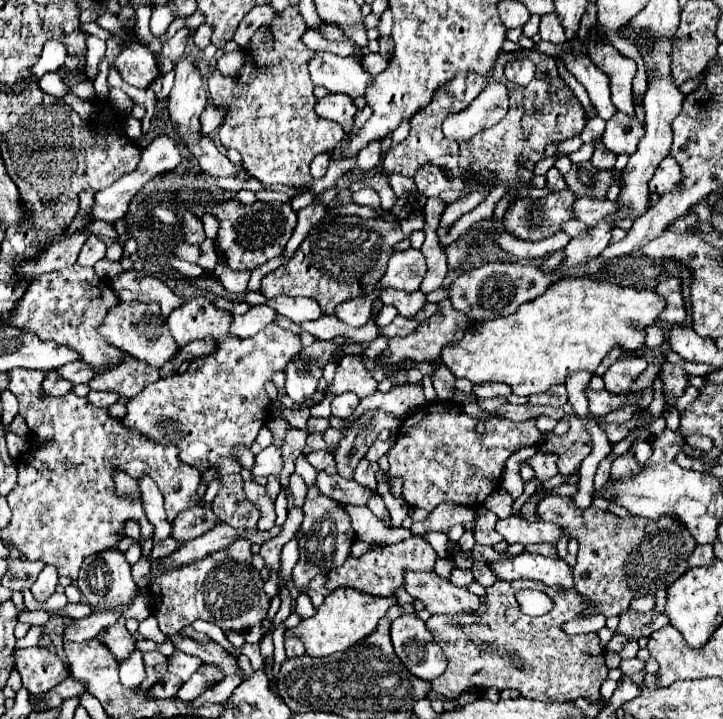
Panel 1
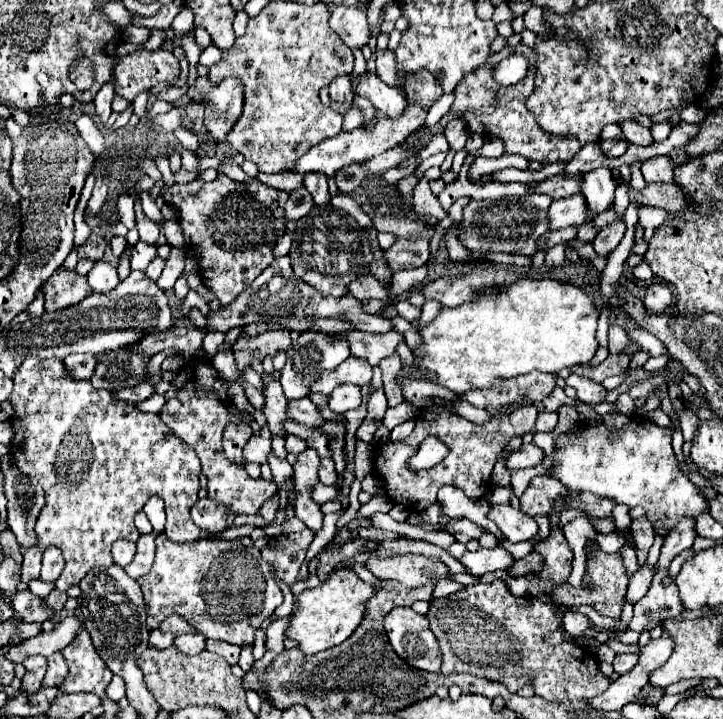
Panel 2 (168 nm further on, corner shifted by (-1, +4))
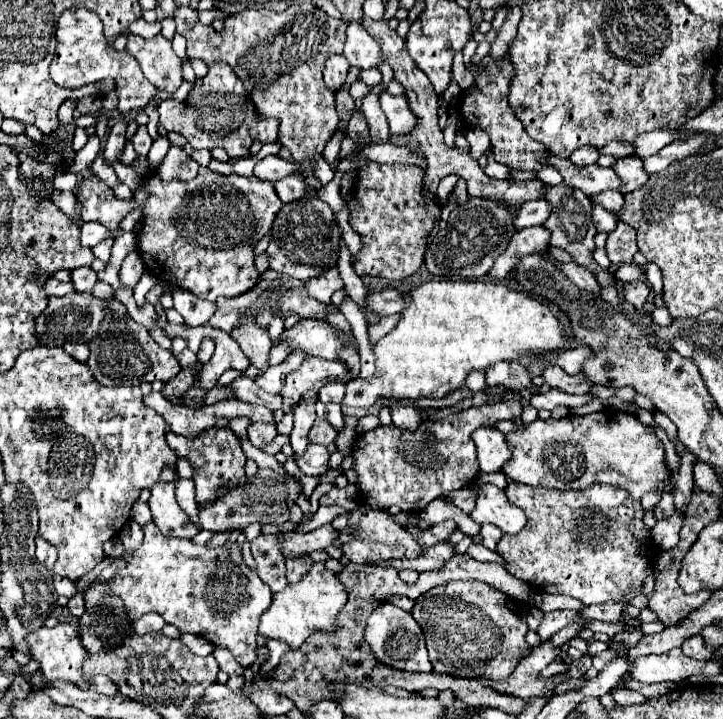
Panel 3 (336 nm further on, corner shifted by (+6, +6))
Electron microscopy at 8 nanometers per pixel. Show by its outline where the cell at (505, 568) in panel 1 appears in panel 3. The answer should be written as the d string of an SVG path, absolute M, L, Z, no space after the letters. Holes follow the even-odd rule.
M441 542L429 550L423 552L423 556L415 560L397 560L397 562L379 562L379 566L393 566L397 570L417 570L417 572L427 572L427 570L441 570L447 560L451 560L455 554L455 546L451 542Z

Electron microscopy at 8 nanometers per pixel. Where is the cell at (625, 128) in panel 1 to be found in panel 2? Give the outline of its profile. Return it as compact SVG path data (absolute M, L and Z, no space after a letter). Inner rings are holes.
M616 140L616 142L600 142L600 150L608 158L622 156L626 152L626 148L628 148L628 142L620 142L620 140Z

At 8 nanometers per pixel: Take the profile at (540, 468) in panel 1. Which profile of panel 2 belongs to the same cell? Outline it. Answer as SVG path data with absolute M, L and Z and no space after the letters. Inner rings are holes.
M522 444L518 450L506 456L506 468L508 470L530 468L530 466L542 464L542 460L544 460L544 452L536 444Z

